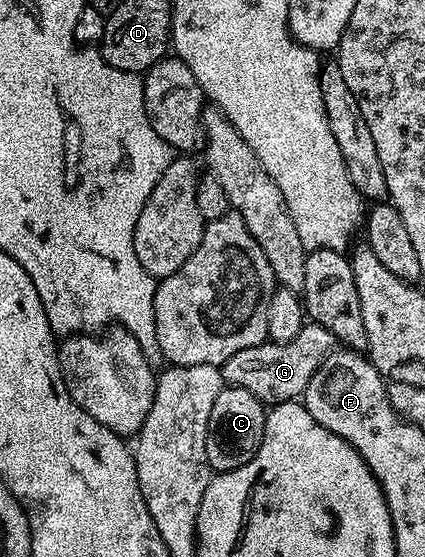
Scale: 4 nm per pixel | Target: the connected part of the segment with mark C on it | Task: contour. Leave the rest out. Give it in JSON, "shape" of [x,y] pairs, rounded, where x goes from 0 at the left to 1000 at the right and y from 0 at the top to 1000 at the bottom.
{"shape":[[[532,691],[499,724],[499,745],[489,752],[489,831],[506,851],[553,849],[584,831],[612,803],[626,776],[628,729],[593,702],[574,702],[553,691]]]}

